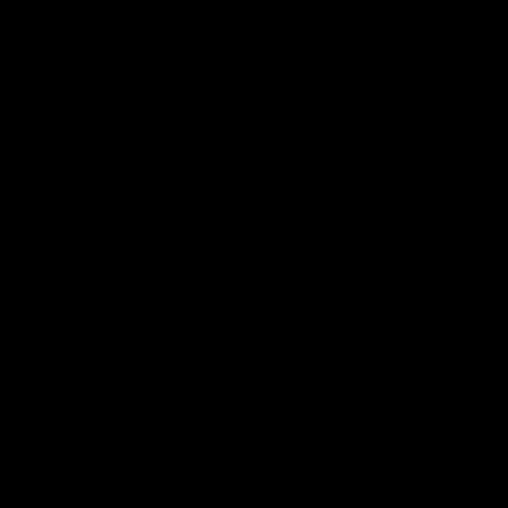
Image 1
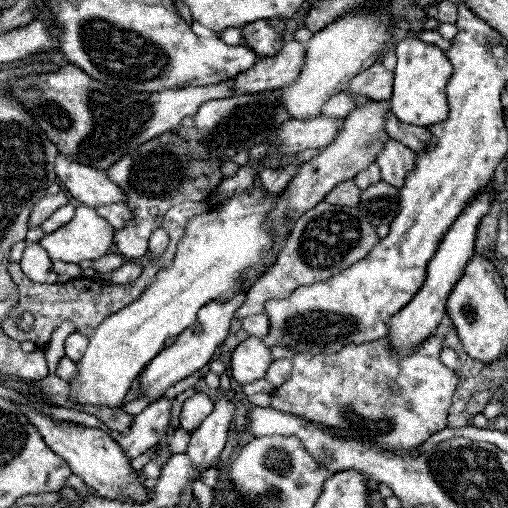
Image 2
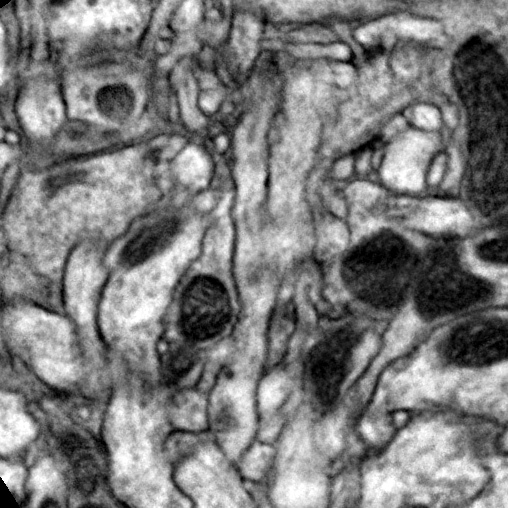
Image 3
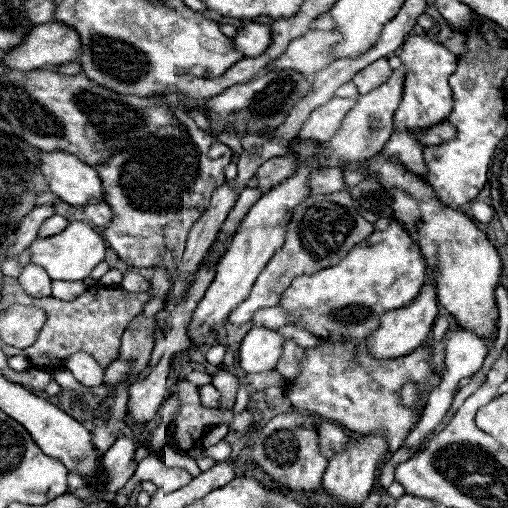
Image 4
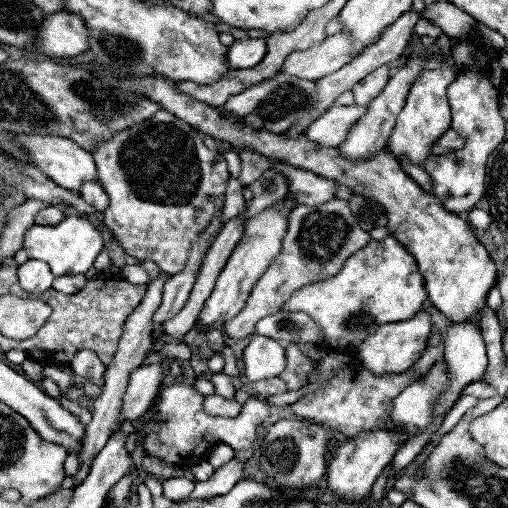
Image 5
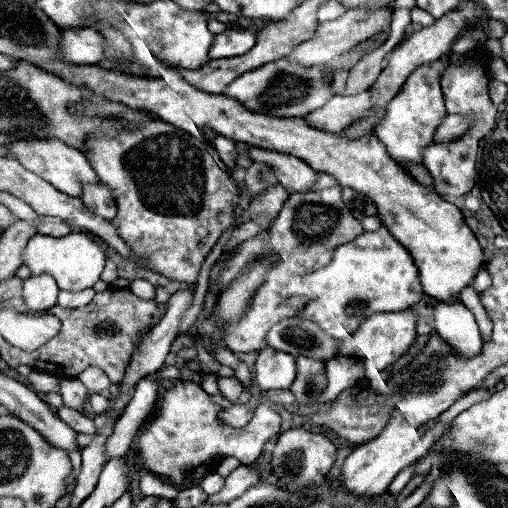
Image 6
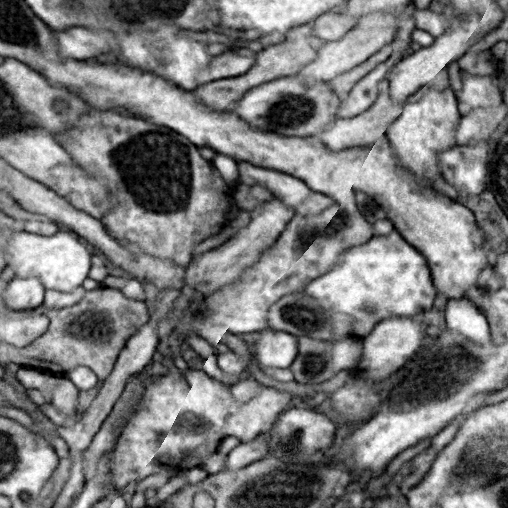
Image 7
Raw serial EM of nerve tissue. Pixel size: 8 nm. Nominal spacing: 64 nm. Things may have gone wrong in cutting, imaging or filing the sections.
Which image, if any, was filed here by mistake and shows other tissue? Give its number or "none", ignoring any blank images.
none

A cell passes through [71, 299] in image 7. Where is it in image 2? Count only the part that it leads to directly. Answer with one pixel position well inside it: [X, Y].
[67, 272]

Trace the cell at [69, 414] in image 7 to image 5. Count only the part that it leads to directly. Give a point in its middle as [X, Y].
[64, 378]

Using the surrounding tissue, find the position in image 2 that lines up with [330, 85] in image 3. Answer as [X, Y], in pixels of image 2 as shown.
[95, 348]

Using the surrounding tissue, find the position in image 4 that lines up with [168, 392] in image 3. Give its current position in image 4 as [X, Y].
[405, 182]

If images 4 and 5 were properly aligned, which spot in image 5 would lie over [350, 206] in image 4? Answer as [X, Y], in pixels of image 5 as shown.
[349, 215]

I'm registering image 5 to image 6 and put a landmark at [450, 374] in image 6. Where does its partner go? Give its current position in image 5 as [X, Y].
[457, 385]

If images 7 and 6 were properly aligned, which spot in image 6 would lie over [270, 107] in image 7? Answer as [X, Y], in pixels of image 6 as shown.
[269, 87]

